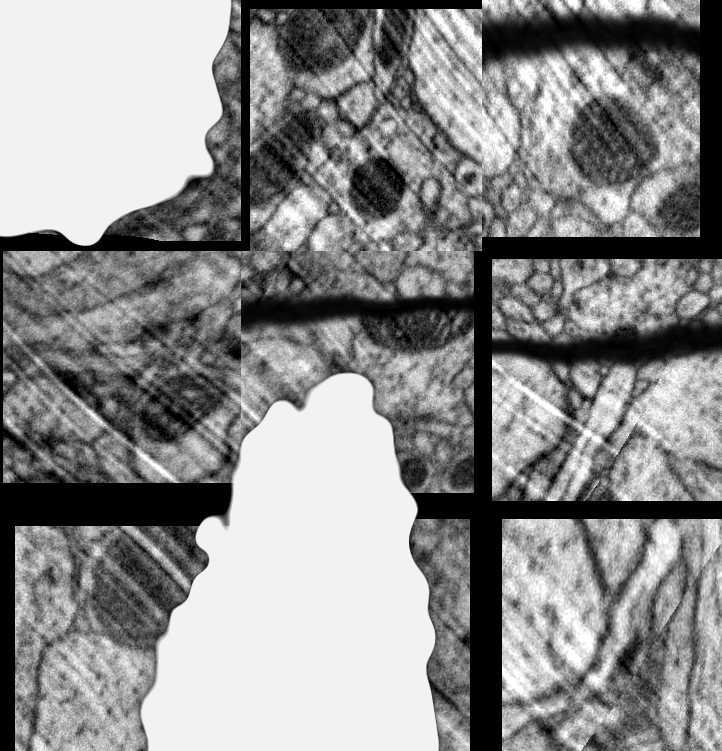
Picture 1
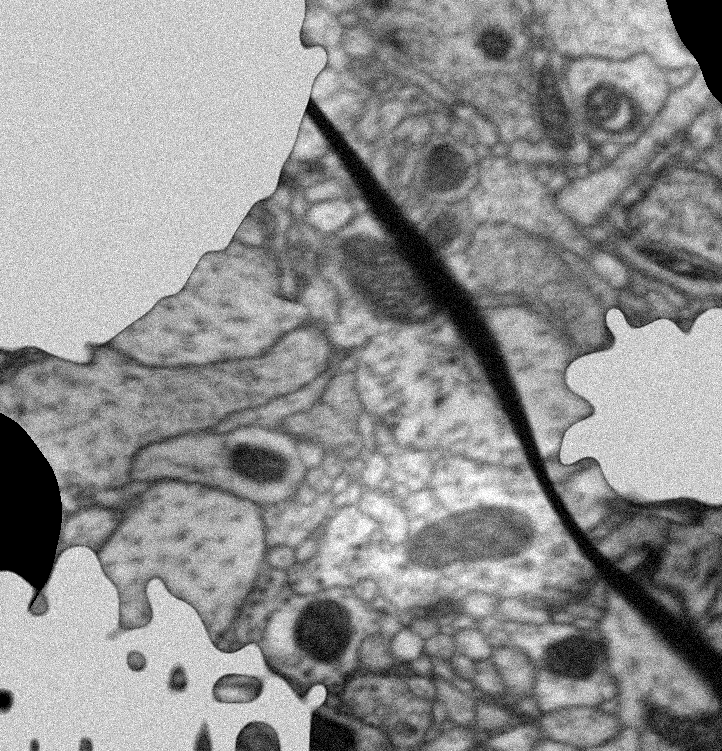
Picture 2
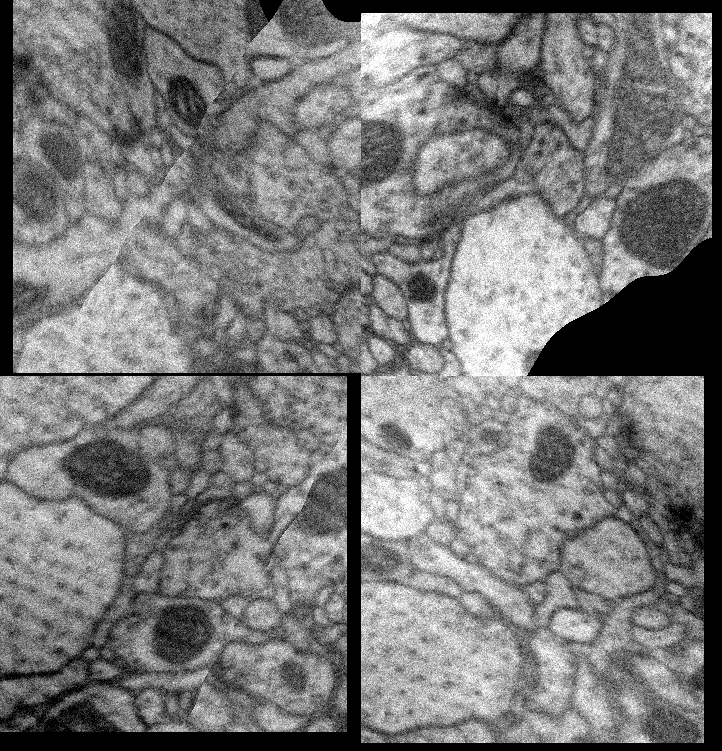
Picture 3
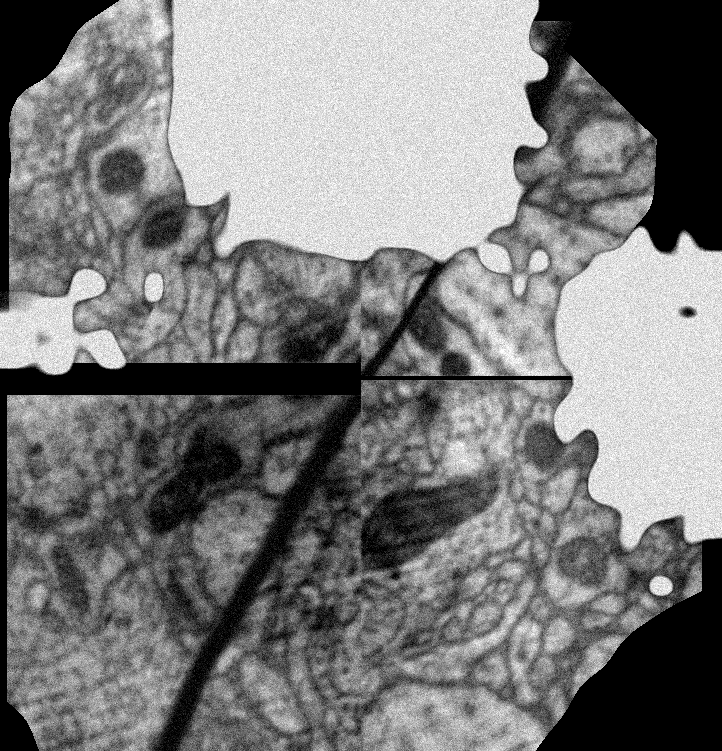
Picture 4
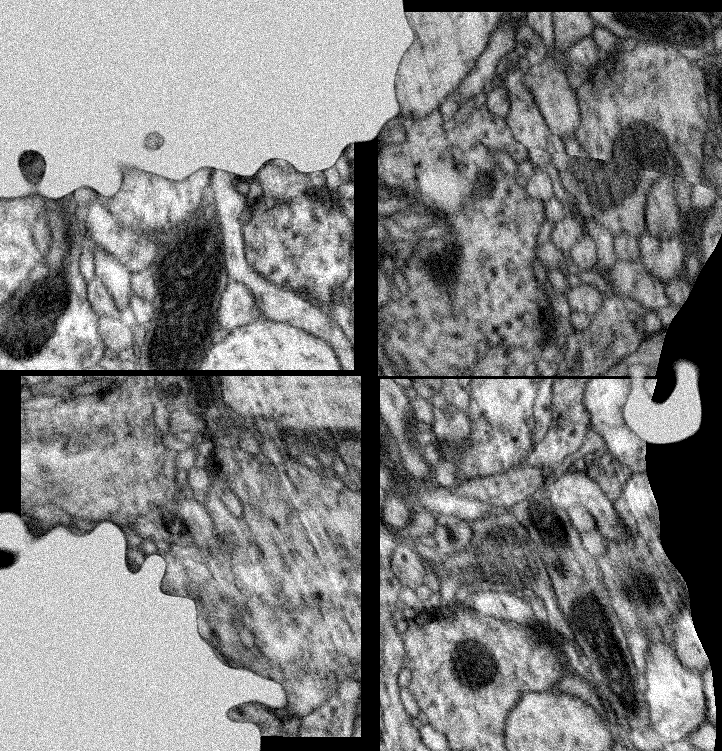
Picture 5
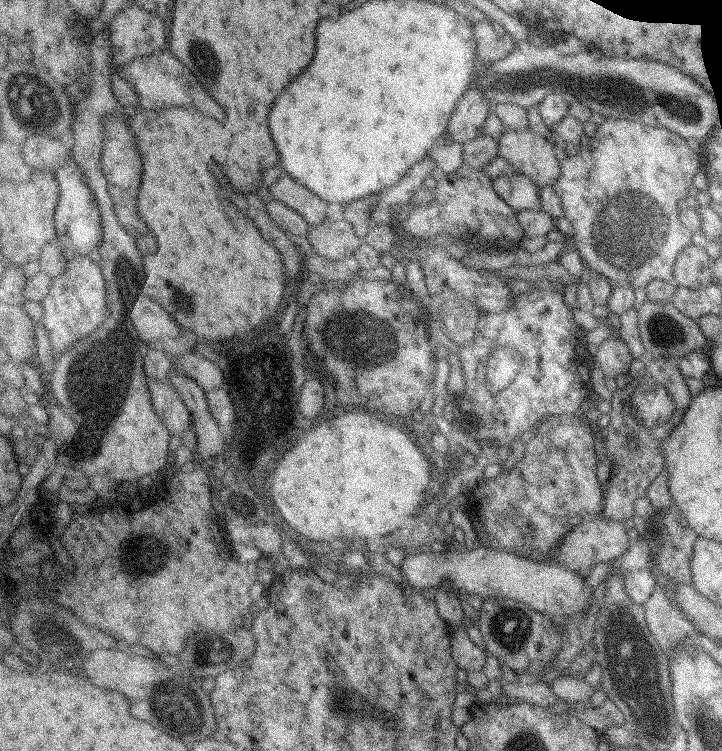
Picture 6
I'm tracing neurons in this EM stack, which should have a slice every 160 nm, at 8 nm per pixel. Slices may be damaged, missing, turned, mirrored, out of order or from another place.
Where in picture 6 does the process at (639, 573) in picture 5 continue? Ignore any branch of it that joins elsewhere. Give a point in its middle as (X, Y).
(715, 569)

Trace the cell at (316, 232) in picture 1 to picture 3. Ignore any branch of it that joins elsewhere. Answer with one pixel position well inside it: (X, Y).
(263, 614)

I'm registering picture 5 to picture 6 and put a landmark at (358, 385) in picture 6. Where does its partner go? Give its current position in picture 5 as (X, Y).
(271, 290)

